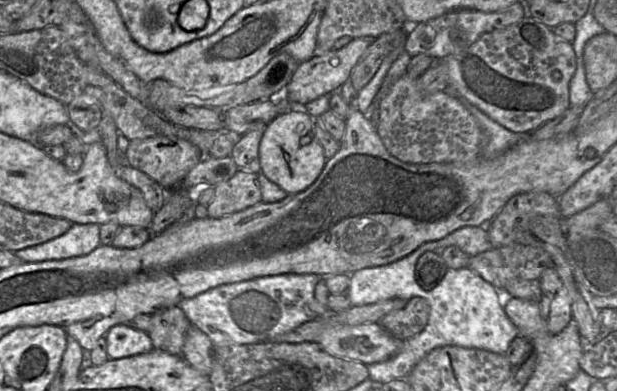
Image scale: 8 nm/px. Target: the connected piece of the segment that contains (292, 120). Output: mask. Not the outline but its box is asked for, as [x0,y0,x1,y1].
[259,107,327,194]

